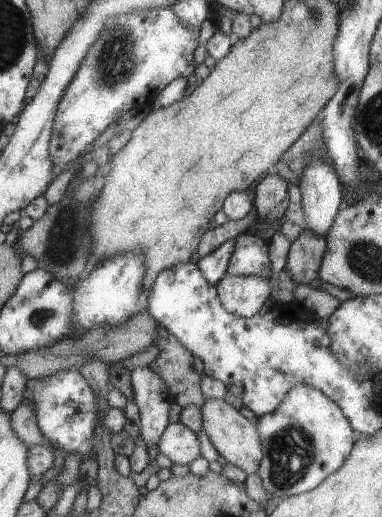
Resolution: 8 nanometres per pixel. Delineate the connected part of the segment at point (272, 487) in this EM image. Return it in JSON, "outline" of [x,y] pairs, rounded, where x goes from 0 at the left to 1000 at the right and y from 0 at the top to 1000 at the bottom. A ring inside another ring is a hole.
{"outline":[[[777,743],[715,799],[673,810],[691,886],[675,917],[699,950],[738,967],[822,948],[919,878],[927,830],[887,787],[851,758],[804,743]]]}

